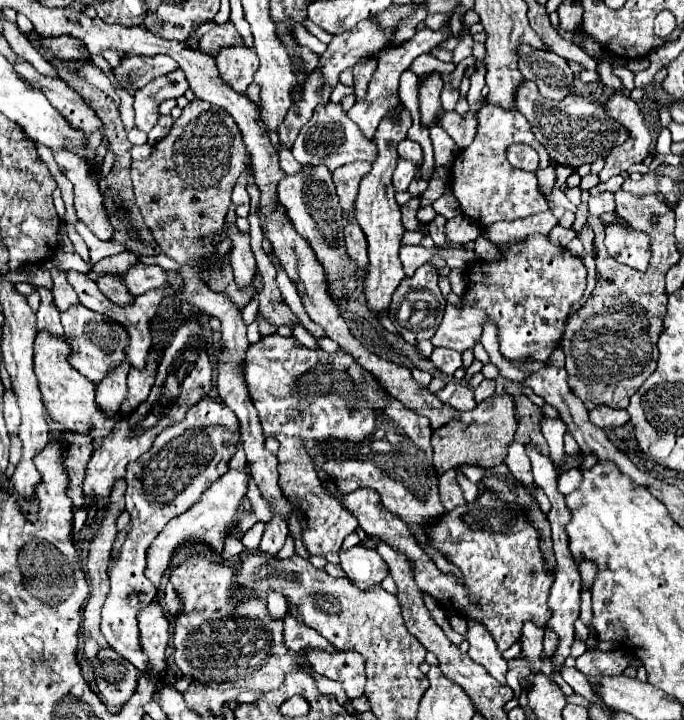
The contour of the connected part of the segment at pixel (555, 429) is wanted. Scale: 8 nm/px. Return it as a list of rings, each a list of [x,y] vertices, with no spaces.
[[[544,417],[541,421],[541,431],[549,445],[550,457],[555,465],[561,465],[564,458],[564,440],[566,425],[560,419]]]

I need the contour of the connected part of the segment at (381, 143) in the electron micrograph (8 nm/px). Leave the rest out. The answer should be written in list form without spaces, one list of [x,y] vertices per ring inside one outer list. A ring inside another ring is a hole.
[[[401,103],[399,113],[389,113],[383,117],[383,123],[379,123],[375,131],[375,145],[377,145],[377,157],[371,165],[371,171],[361,179],[359,195],[355,201],[355,221],[361,225],[367,243],[369,243],[369,265],[367,265],[367,277],[365,277],[365,295],[369,301],[369,307],[373,313],[379,313],[383,309],[389,309],[391,295],[405,277],[401,259],[399,259],[399,247],[401,237],[405,233],[405,227],[401,223],[401,207],[395,201],[395,189],[391,185],[393,171],[397,167],[397,145],[407,137],[407,131],[411,127],[411,113]]]

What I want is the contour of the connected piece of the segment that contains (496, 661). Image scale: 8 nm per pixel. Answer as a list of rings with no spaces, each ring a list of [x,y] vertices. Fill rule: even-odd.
[[[469,621],[469,633],[467,633],[467,641],[469,641],[469,651],[467,655],[483,665],[487,669],[487,673],[499,681],[499,683],[505,683],[505,673],[507,673],[507,661],[503,659],[503,655],[499,653],[491,633],[477,621]]]

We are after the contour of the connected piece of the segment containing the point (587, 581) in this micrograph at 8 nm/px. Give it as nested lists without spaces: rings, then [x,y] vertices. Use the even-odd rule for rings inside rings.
[[[579,563],[579,575],[583,591],[591,589],[591,579],[595,579],[595,563]]]

